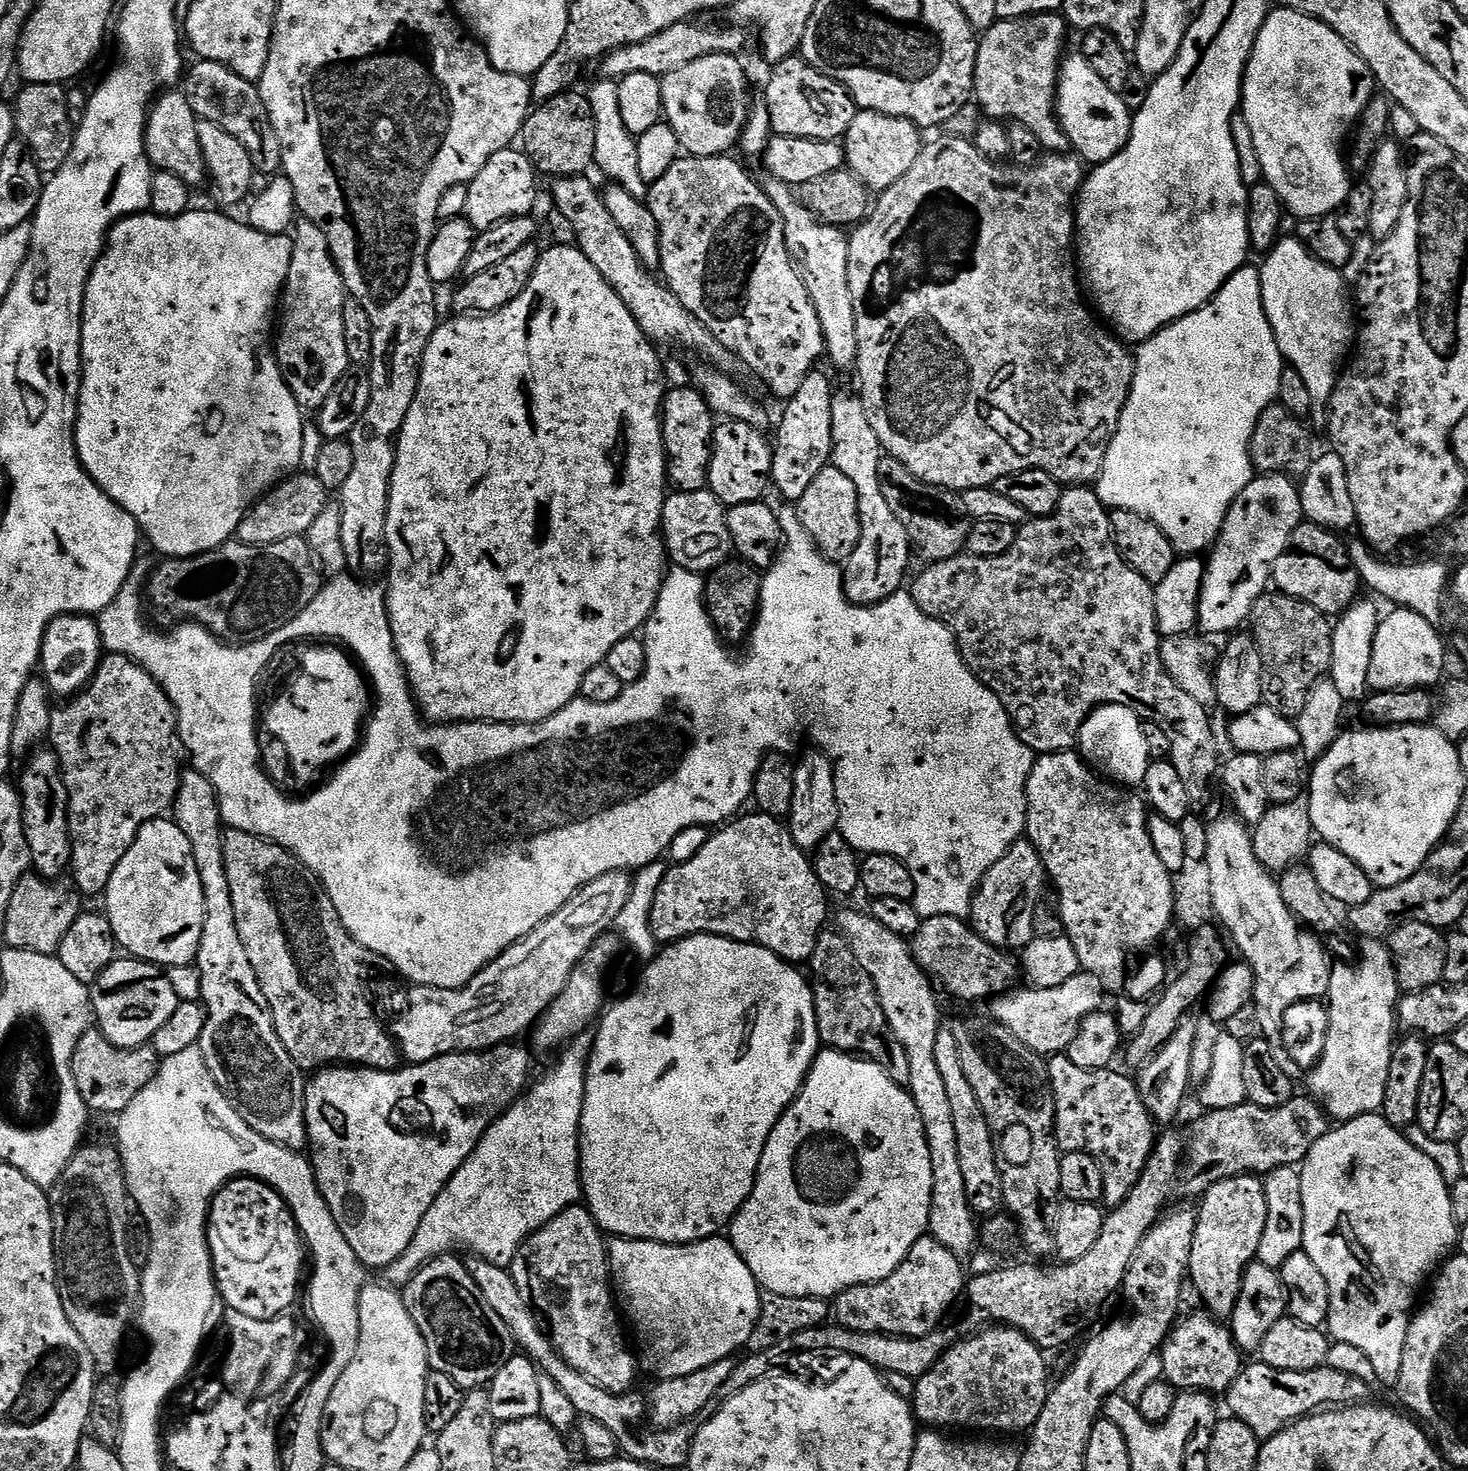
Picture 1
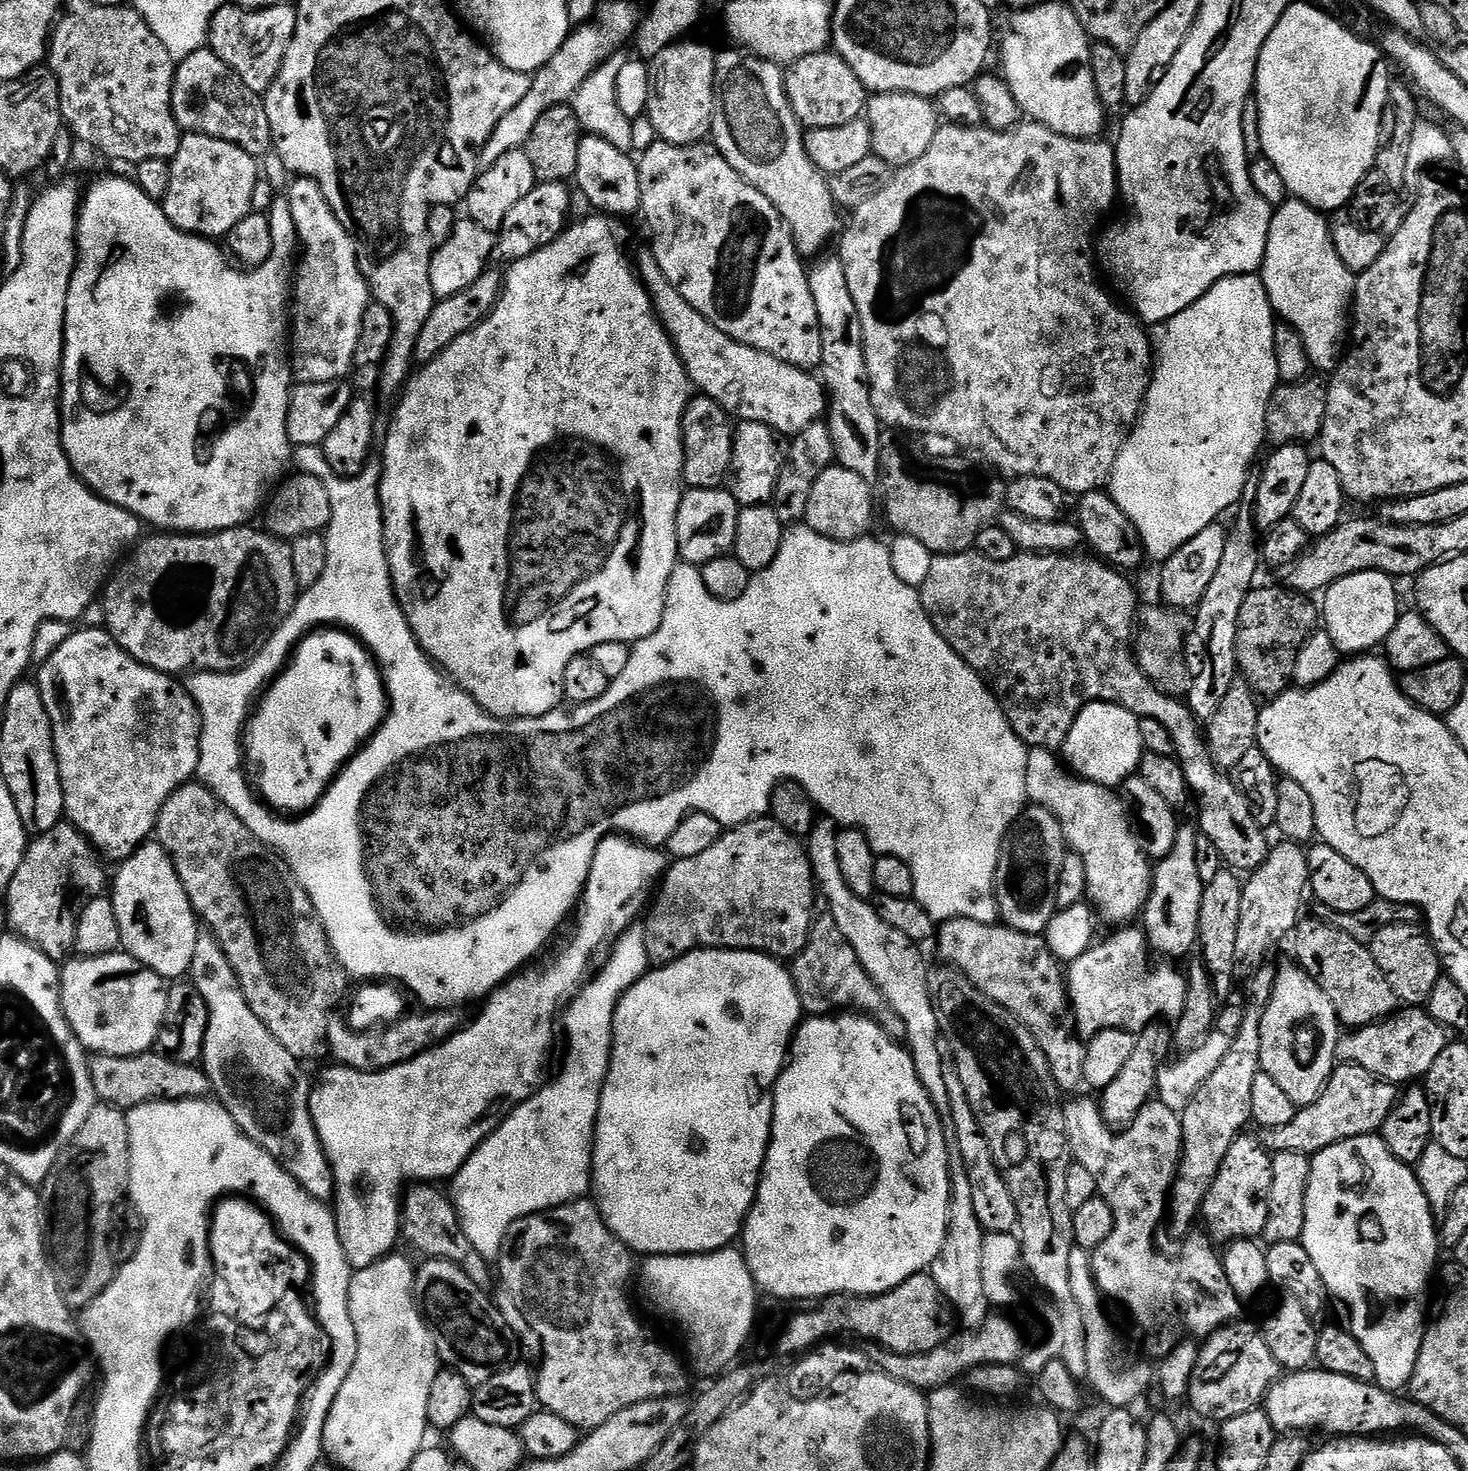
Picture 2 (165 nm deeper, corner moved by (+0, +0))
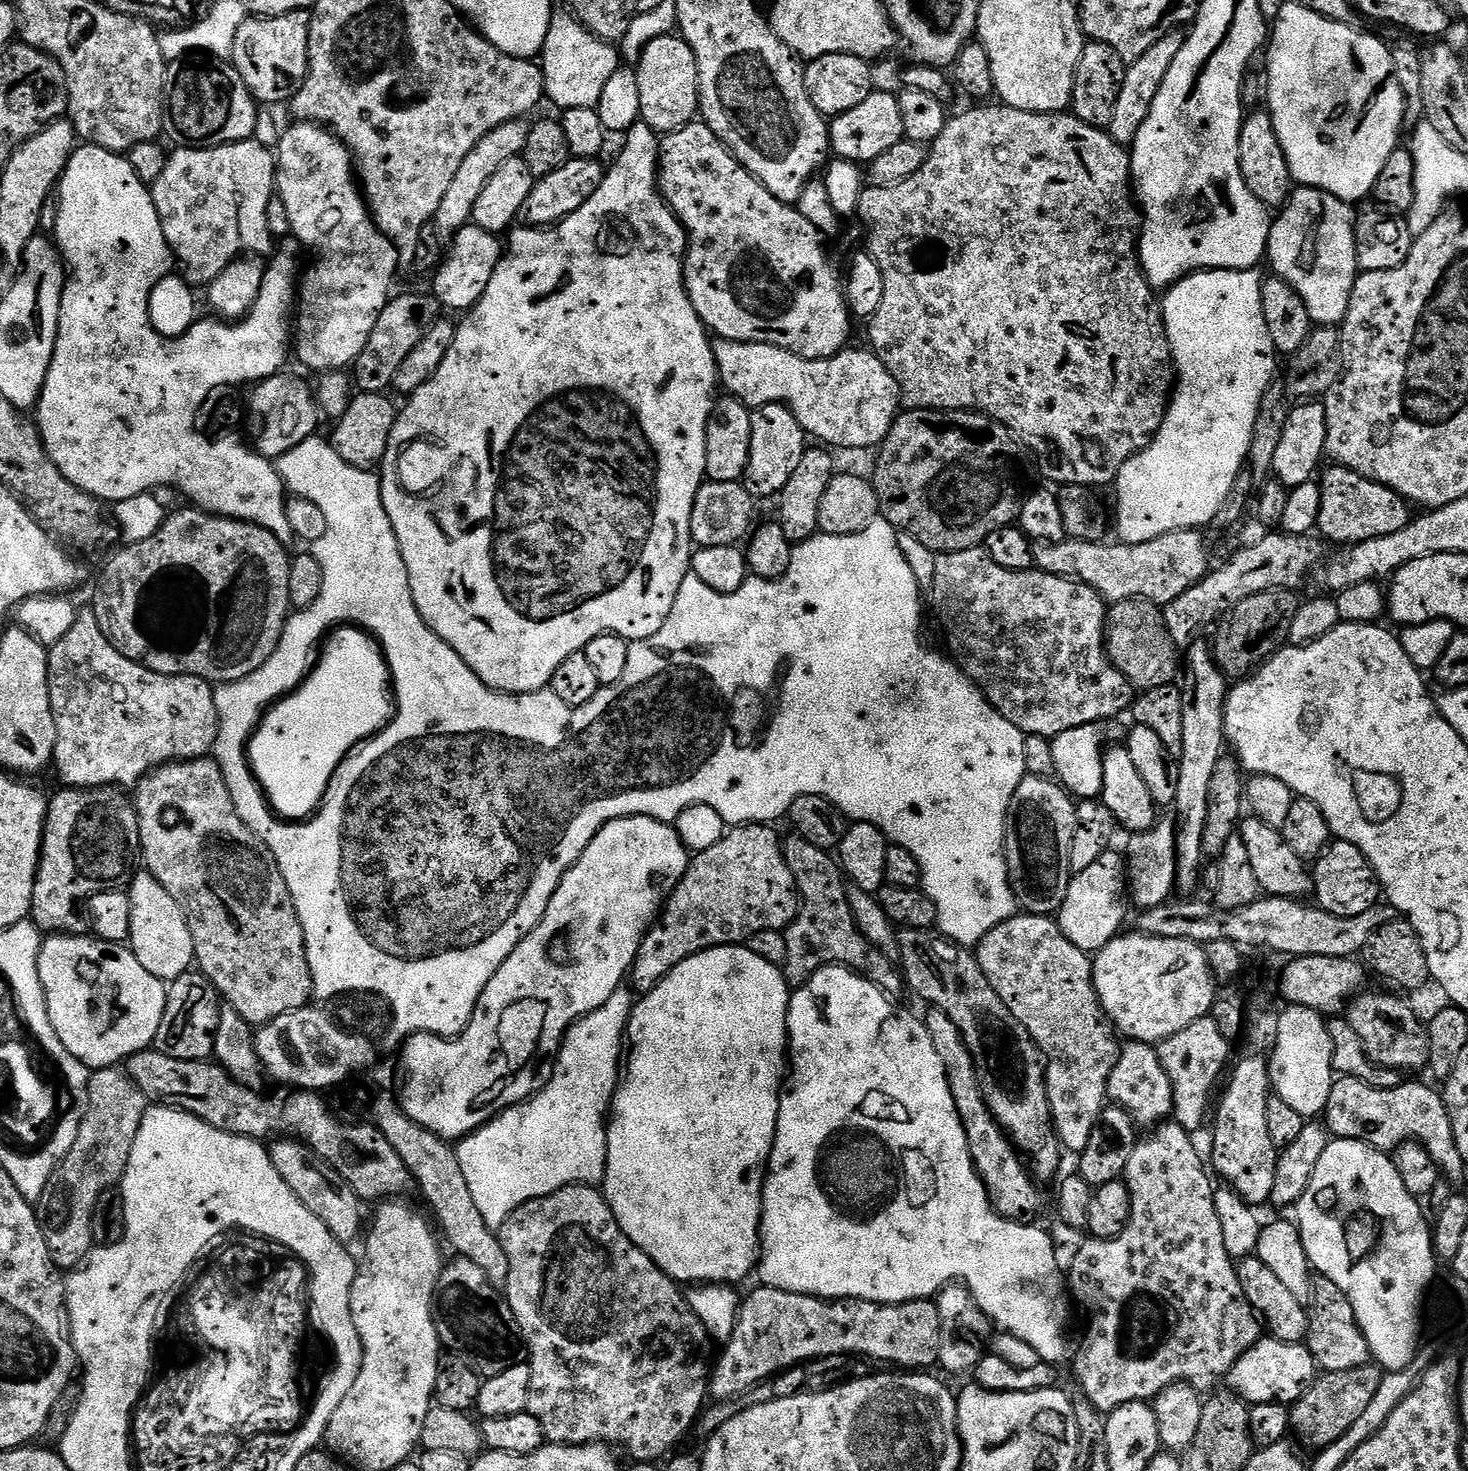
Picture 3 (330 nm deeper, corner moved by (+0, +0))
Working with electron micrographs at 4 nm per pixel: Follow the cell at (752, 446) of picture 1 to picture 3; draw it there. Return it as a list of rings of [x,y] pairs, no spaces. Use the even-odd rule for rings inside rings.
[[[767,404],[751,409],[750,458],[742,481],[746,491],[754,498],[779,497],[780,491],[790,482],[806,447],[806,434],[802,426],[784,404]]]

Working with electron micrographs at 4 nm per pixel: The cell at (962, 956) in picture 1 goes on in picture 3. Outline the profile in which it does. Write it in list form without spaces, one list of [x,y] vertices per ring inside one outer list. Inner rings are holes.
[[[1017,914],[1011,916],[1006,922],[994,926],[983,938],[974,946],[974,955],[978,966],[982,966],[982,974],[994,986],[994,994],[1002,998],[1006,1010],[1014,1014],[1014,1018],[1028,1031],[1028,1037],[1034,1041],[1036,1048],[1040,1051],[1044,1061],[1044,1081],[1048,1087],[1048,1101],[1052,1111],[1052,1123],[1056,1126],[1056,1136],[1060,1139],[1061,1145],[1068,1148],[1073,1154],[1079,1154],[1086,1150],[1086,1142],[1090,1142],[1090,1130],[1094,1130],[1094,1122],[1098,1122],[1098,1114],[1106,1107],[1106,1097],[1108,1094],[1108,1078],[1116,1064],[1116,1058],[1120,1053],[1121,1041],[1118,1033],[1112,1027],[1112,1022],[1104,1009],[1100,1007],[1100,999],[1096,997],[1096,987],[1092,985],[1092,960],[1089,953],[1082,951],[1078,946],[1068,941],[1060,930],[1060,925],[1052,916],[1030,916],[1027,914]]]

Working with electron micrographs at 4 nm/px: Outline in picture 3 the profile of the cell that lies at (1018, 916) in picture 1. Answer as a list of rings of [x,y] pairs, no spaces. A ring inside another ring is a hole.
[[[1025,775],[1024,781],[1014,790],[1012,801],[1002,829],[1004,857],[1008,867],[1008,881],[1017,905],[1030,916],[1052,916],[1063,906],[1064,895],[1070,881],[1068,848],[1076,826],[1076,804],[1073,797],[1055,779],[1048,776]]]

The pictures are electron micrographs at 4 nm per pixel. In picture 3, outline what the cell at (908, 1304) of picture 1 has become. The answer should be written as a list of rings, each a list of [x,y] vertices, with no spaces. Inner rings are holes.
[[[756,1286],[756,1289],[740,1300],[740,1310],[736,1314],[736,1328],[732,1331],[732,1339],[723,1345],[724,1353],[720,1356],[716,1368],[710,1372],[710,1392],[716,1400],[732,1400],[735,1396],[741,1396],[756,1384],[762,1384],[786,1372],[790,1368],[807,1365],[807,1360],[820,1360],[823,1356],[865,1356],[868,1360],[881,1360],[884,1364],[897,1364],[900,1370],[928,1370],[931,1364],[935,1365],[939,1358],[939,1316],[935,1303],[931,1299],[911,1300],[905,1304],[873,1304],[871,1300],[845,1300],[836,1298],[829,1302],[819,1296],[803,1296],[797,1292],[787,1292],[777,1288]]]

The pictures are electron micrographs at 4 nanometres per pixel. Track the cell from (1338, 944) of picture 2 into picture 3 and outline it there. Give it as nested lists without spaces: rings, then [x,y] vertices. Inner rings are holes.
[[[1361,991],[1346,1008],[1347,1022],[1354,1030],[1354,1034],[1358,1034],[1365,1056],[1377,1068],[1390,1068],[1401,1074],[1412,1072],[1415,1068],[1423,1069],[1428,1063],[1428,1033],[1422,1020],[1420,1024],[1419,1018],[1416,1017],[1415,1010],[1406,1001],[1399,1000],[1396,996],[1387,996],[1384,992],[1368,991]]]

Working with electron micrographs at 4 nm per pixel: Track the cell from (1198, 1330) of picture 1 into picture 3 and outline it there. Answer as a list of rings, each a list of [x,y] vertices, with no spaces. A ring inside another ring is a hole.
[[[1261,1338],[1234,1362],[1226,1375],[1226,1384],[1245,1404],[1282,1404],[1291,1406],[1316,1379],[1318,1369],[1307,1343],[1291,1344],[1271,1338]]]

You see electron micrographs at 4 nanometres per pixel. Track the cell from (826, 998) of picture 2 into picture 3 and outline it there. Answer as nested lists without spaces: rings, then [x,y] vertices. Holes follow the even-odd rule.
[[[795,834],[789,835],[789,840],[783,841],[784,858],[786,866],[790,866],[790,874],[794,874],[796,883],[796,893],[800,895],[801,906],[796,912],[794,922],[790,927],[784,929],[782,939],[784,939],[784,964],[782,971],[786,982],[790,986],[799,986],[804,984],[821,966],[830,964],[839,964],[845,968],[851,968],[860,976],[868,977],[868,981],[877,986],[884,992],[896,994],[895,992],[902,988],[902,976],[898,971],[897,965],[887,960],[885,953],[879,948],[872,947],[865,940],[864,936],[858,930],[856,919],[852,913],[852,907],[848,901],[849,885],[846,883],[846,877],[837,861],[832,860],[825,849],[814,846],[806,842],[801,836]]]

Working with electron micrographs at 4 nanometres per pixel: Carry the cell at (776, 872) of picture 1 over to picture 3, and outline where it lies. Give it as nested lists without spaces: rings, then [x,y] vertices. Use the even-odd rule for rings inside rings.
[[[741,824],[725,831],[716,845],[695,853],[689,859],[686,874],[668,895],[655,924],[638,946],[636,960],[630,969],[630,984],[632,980],[631,987],[637,993],[654,990],[654,986],[658,986],[658,982],[678,966],[678,962],[694,954],[727,944],[743,945],[751,936],[760,936],[763,932],[780,934],[792,925],[801,906],[800,895],[796,893],[794,874],[790,874],[790,866],[786,866],[781,837],[776,837],[772,828],[775,827],[768,824]]]

